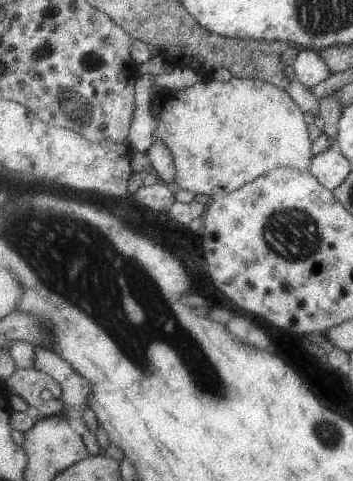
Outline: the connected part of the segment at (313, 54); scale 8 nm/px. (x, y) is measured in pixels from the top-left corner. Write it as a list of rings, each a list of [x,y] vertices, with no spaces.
[[[300,49],[292,67],[296,72],[296,80],[310,88],[318,86],[334,74],[320,52],[314,49]]]

